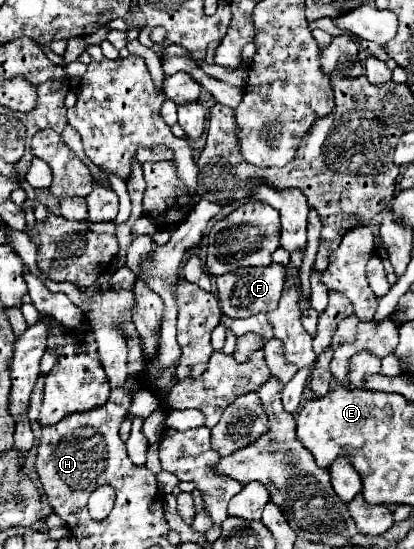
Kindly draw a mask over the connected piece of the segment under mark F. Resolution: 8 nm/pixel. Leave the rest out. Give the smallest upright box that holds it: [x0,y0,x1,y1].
[216,264,286,318]

